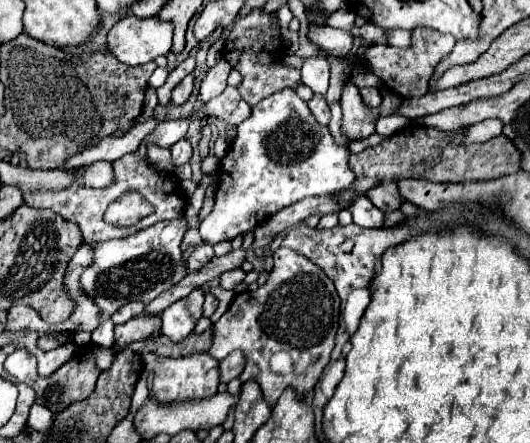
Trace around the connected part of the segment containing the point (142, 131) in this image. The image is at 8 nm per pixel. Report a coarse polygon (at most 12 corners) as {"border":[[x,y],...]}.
{"border":[[150,119],[124,137],[106,137],[66,161],[64,169],[94,161],[116,161],[134,153],[144,135],[154,129]]}

